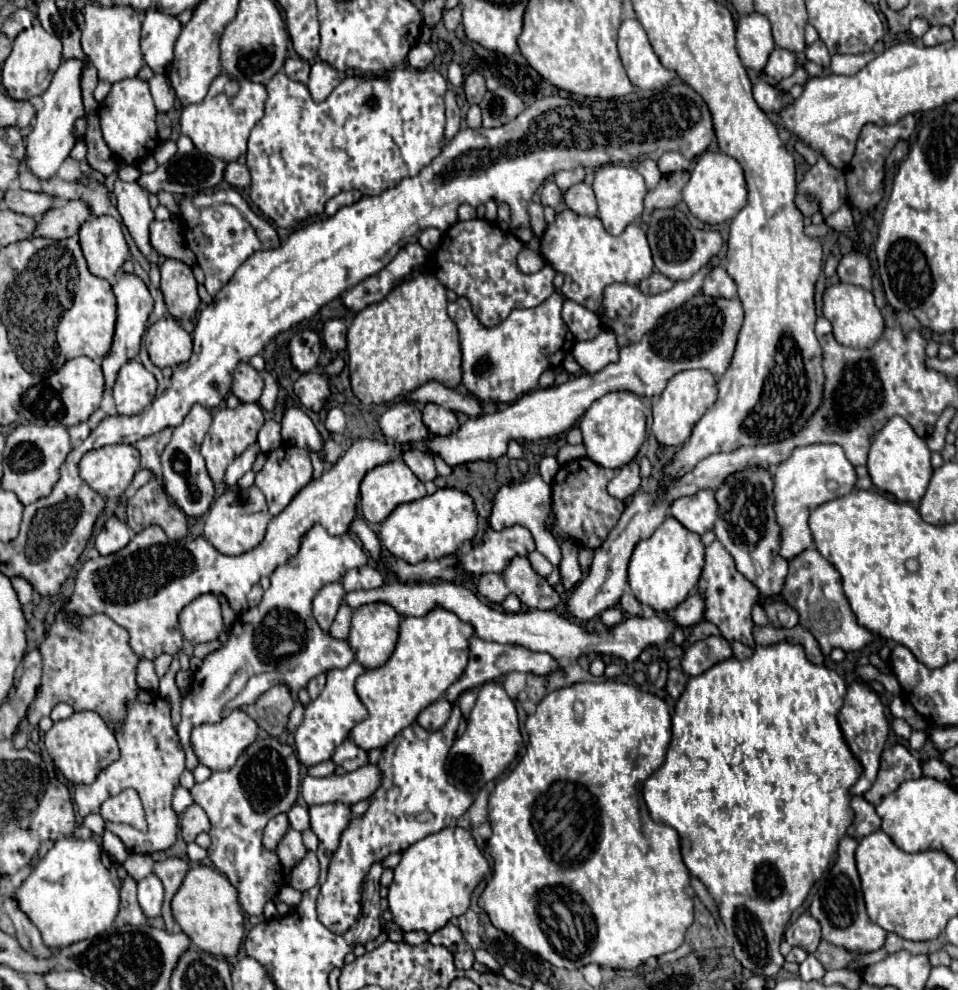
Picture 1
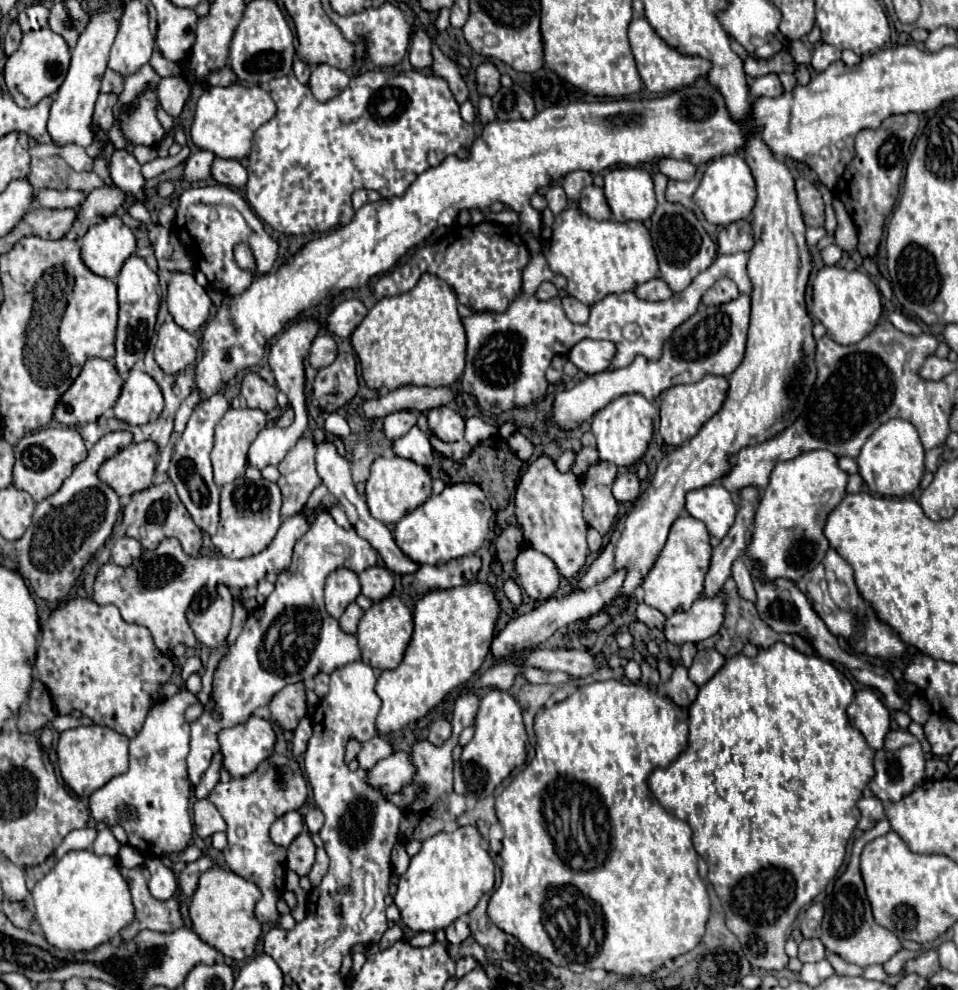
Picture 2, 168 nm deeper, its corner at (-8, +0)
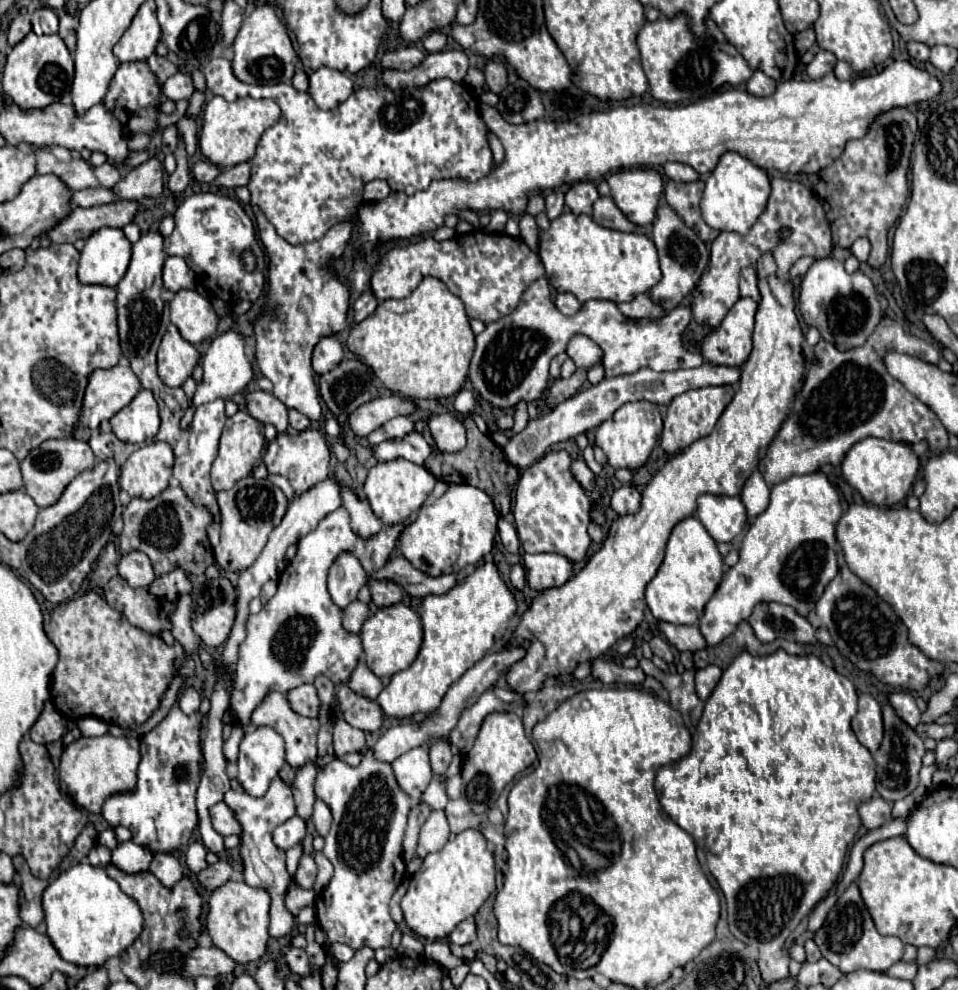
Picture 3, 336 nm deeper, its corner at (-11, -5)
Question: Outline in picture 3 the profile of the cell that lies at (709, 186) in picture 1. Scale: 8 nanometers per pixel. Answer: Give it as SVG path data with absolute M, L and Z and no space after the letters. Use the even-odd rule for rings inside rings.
M725 152L705 182L705 192L701 198L701 212L705 222L715 230L731 230L737 234L747 234L757 222L767 206L771 194L771 182L763 168L753 164L749 158L737 152Z

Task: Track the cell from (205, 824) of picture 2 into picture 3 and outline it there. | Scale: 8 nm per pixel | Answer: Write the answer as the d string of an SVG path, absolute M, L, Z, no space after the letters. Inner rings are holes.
M219 802L215 804L211 810L211 820L213 820L213 828L221 834L221 836L229 836L229 834L241 834L241 824L237 822L235 818L235 812L225 804L225 802Z

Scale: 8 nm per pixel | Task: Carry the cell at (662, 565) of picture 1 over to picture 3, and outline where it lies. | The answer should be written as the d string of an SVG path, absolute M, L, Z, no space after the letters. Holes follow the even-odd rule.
M689 516L673 528L665 550L665 560L659 566L655 578L645 588L645 600L653 616L661 622L697 624L703 616L705 604L715 594L721 578L723 556L719 554L717 544L713 544L713 538L705 530L705 526L697 518Z

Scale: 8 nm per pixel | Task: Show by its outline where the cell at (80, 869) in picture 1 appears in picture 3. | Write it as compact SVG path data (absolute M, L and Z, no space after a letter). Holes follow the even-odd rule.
M81 862L65 870L43 894L47 936L67 962L97 968L111 956L121 956L143 930L139 904L127 896L103 868Z

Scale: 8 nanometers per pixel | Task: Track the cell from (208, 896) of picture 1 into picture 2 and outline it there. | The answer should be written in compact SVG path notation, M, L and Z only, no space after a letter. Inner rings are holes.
M212 867L204 871L200 875L198 889L192 895L192 901L188 907L194 933L204 943L218 949L224 957L230 957L236 961L250 957L262 933L260 923L254 915L254 905L258 899L260 899L260 889L252 881L246 881L240 875L220 867Z

